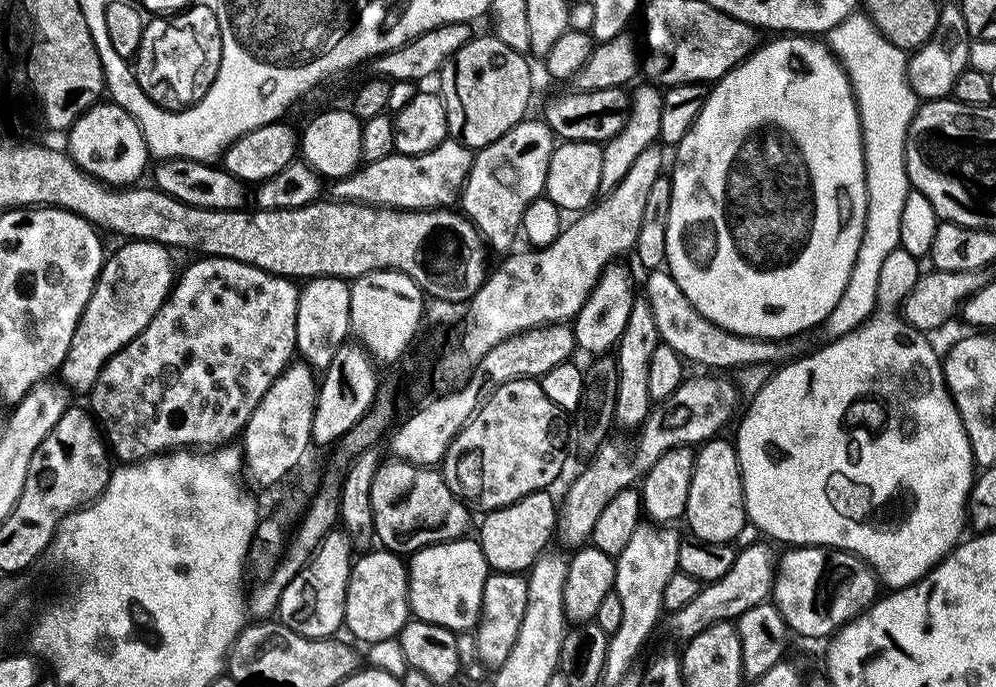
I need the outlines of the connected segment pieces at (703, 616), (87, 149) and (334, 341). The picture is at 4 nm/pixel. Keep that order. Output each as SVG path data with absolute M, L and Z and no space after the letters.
M763 543L752 544L745 552L741 551L736 557L733 569L724 578L701 587L698 598L694 598L694 602L690 602L686 610L675 613L671 617L672 628L681 642L701 636L716 624L736 622L747 611L753 610L760 604L769 603L772 587L776 581L778 556L777 553L772 553L771 543Z
M111 102L96 104L67 133L67 151L72 161L88 176L93 176L101 184L117 190L141 183L144 171L148 168L150 153L148 143L140 129L140 123L126 110Z
M338 278L309 280L300 289L298 302L299 359L313 370L327 370L352 332L352 284Z

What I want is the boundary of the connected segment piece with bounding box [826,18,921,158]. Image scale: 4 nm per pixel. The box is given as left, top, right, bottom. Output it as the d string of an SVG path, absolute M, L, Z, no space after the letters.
M853 18L842 22L834 30L826 33L826 43L844 66L844 73L852 83L852 93L856 96L856 105L860 111L860 125L864 131L864 156L910 156L910 133L914 128L916 112L921 101L908 82L909 53L898 50L867 18Z

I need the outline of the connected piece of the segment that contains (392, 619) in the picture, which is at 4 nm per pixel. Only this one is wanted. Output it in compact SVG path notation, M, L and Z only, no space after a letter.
M375 550L355 561L346 598L346 632L364 644L395 641L407 626L412 604L408 600L408 566L397 553Z

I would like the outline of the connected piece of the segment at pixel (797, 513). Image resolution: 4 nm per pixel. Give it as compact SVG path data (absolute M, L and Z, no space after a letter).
M904 246L894 250L894 254L890 254L890 258L886 258L886 263L882 265L876 313L872 315L872 319L863 324L857 332L851 332L849 336L844 336L840 340L825 343L826 346L821 352L788 362L793 364L785 363L783 365L785 368L781 372L777 371L768 385L756 396L751 397L749 404L752 405L749 406L744 421L743 416L739 421L740 433L734 436L751 527L765 532L769 536L765 537L777 545L780 543L784 544L783 546L797 548L837 548L839 552L854 554L859 560L865 560L876 571L877 579L888 590L899 590L917 584L937 568L965 539L964 527L967 529L970 524L970 497L978 472L974 450L966 434L966 426L958 414L944 377L941 353L936 353L935 346L928 341L931 339L917 328L910 327L900 313L904 300L914 290L914 286L918 286L921 275L922 269L914 253L907 252L907 247Z

